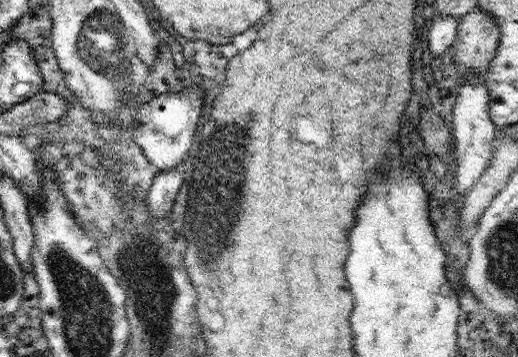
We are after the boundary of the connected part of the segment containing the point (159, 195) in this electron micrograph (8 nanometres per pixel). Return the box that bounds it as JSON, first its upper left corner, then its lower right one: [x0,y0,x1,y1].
[145,164,182,220]

